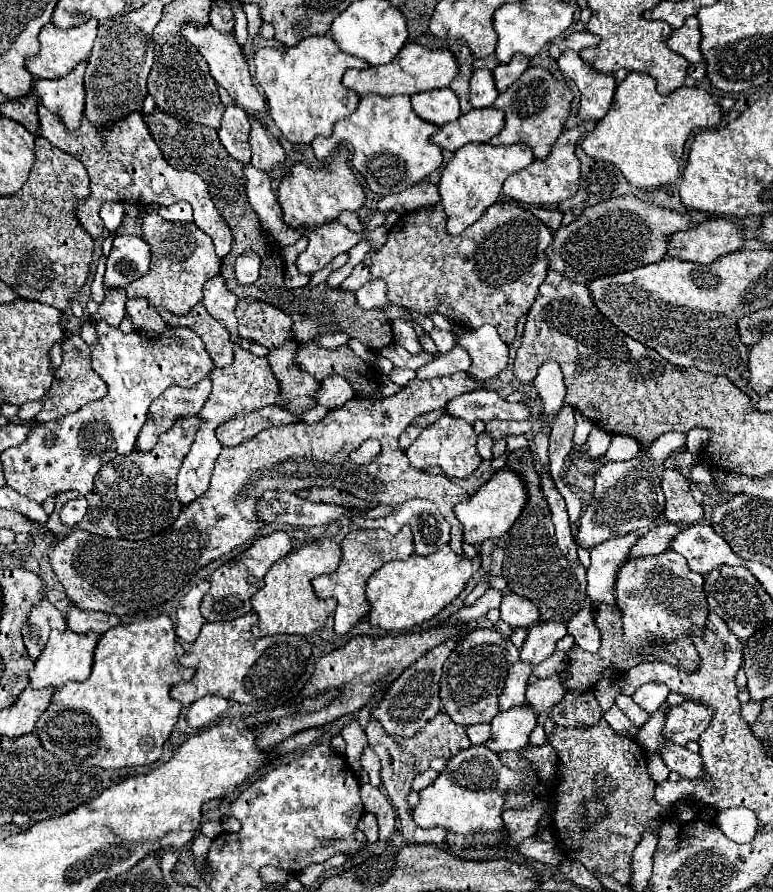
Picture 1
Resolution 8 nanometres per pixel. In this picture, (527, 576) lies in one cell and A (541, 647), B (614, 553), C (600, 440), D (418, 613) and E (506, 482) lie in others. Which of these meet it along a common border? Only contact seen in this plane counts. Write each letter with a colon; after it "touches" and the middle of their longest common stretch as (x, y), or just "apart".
A: touches (553, 620)
B: touches (586, 583)
C: apart
D: apart
E: touches (527, 498)

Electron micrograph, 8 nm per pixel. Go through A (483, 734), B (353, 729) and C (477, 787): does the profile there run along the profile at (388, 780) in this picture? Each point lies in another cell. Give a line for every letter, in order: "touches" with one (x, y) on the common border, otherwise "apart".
A: touches (467, 735)
B: touches (366, 737)
C: touches (426, 827)

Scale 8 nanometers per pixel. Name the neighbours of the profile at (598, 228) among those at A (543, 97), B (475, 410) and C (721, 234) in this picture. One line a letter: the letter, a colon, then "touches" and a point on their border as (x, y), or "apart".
A: apart
B: apart
C: touches (678, 232)

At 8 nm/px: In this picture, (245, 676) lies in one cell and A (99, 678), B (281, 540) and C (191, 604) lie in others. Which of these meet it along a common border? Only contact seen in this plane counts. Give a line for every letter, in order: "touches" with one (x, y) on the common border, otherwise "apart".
A: touches (178, 683)
B: touches (228, 620)
C: touches (199, 632)

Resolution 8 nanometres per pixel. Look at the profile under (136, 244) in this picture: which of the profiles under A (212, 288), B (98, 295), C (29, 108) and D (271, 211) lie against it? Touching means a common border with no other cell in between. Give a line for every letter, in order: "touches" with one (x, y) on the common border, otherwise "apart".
A: apart
B: touches (104, 273)
C: apart
D: apart

